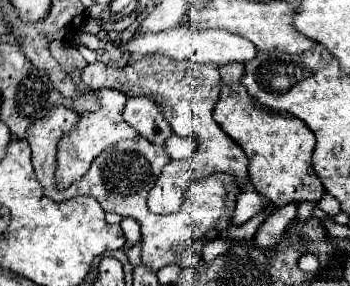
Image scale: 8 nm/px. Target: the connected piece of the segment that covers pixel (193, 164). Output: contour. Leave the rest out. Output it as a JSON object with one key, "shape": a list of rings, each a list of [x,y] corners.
{"shape":[[[149,55],[145,59],[139,59],[123,69],[113,69],[103,63],[89,63],[83,73],[81,73],[83,83],[97,91],[103,87],[117,89],[125,93],[127,97],[149,97],[153,99],[167,123],[171,125],[173,133],[181,137],[193,137],[199,141],[199,151],[191,155],[189,159],[183,161],[169,161],[163,167],[163,173],[155,187],[149,193],[149,209],[153,213],[175,213],[179,211],[179,205],[183,203],[183,189],[193,177],[209,177],[213,173],[229,173],[235,177],[239,192],[245,191],[249,183],[249,173],[247,173],[247,155],[243,149],[227,135],[221,131],[221,127],[213,121],[213,107],[219,97],[219,69],[215,65],[199,65],[191,61],[175,61],[165,55]]]}

